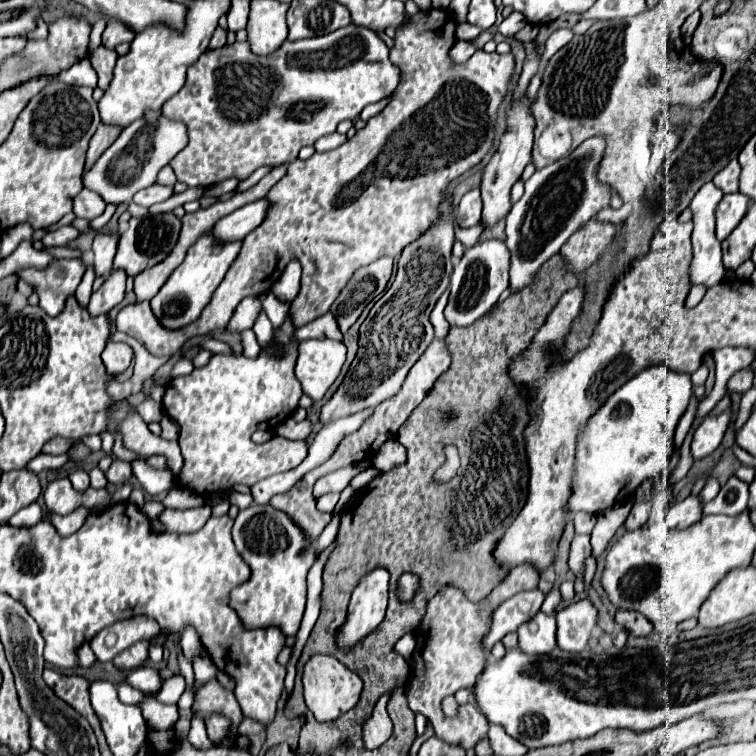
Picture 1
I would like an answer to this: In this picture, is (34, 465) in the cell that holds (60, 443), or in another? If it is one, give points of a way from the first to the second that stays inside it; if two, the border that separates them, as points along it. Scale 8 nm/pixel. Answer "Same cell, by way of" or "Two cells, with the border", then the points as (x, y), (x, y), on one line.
Two cells, with the border (42, 451), (44, 451), (45, 453), (55, 455), (62, 455), (63, 453), (65, 453)

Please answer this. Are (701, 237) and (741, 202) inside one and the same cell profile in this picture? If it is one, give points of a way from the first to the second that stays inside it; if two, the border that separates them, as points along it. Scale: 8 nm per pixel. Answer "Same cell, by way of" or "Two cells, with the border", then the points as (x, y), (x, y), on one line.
Two cells, with the border (721, 241), (719, 241), (716, 238), (715, 211), (718, 207), (718, 204), (720, 203), (720, 200), (722, 200), (722, 198), (725, 195)

